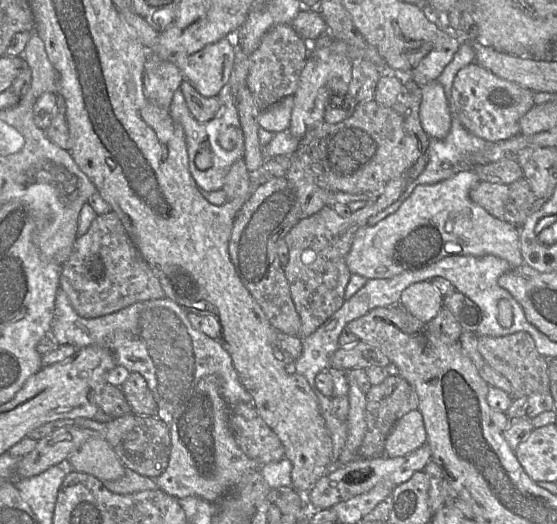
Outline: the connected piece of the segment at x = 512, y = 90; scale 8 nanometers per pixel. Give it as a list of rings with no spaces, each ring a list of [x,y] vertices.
[[[473,61],[454,77],[450,111],[471,134],[488,142],[497,142],[520,133],[519,120],[535,105],[533,94],[532,90],[498,77]]]

